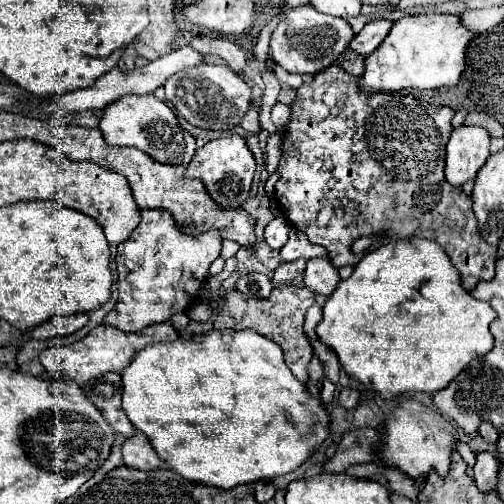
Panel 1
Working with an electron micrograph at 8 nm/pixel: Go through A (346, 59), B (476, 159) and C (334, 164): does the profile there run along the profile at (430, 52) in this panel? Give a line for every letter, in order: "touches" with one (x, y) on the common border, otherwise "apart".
A: touches (362, 67)
B: apart
C: touches (375, 94)

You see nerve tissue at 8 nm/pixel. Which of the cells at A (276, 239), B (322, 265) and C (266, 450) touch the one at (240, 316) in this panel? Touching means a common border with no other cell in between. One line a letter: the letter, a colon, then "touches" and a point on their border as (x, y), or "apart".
A: apart
B: touches (309, 288)
C: touches (271, 340)

